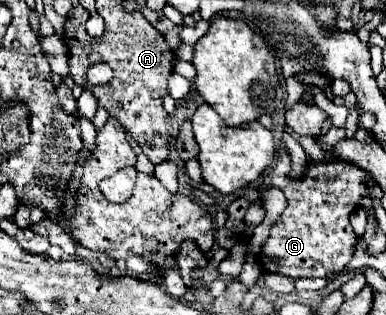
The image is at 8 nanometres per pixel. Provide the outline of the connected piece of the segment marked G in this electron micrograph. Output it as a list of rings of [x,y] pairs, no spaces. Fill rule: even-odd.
[[[280,146],[278,160],[262,186],[280,188],[286,194],[288,206],[280,220],[270,228],[270,236],[262,246],[262,268],[266,272],[280,272],[294,280],[324,278],[330,272],[342,272],[352,260],[358,238],[348,218],[358,208],[360,198],[370,194],[366,186],[366,172],[350,162],[308,164],[306,174],[298,180],[290,180],[288,172],[290,158],[284,146]]]

